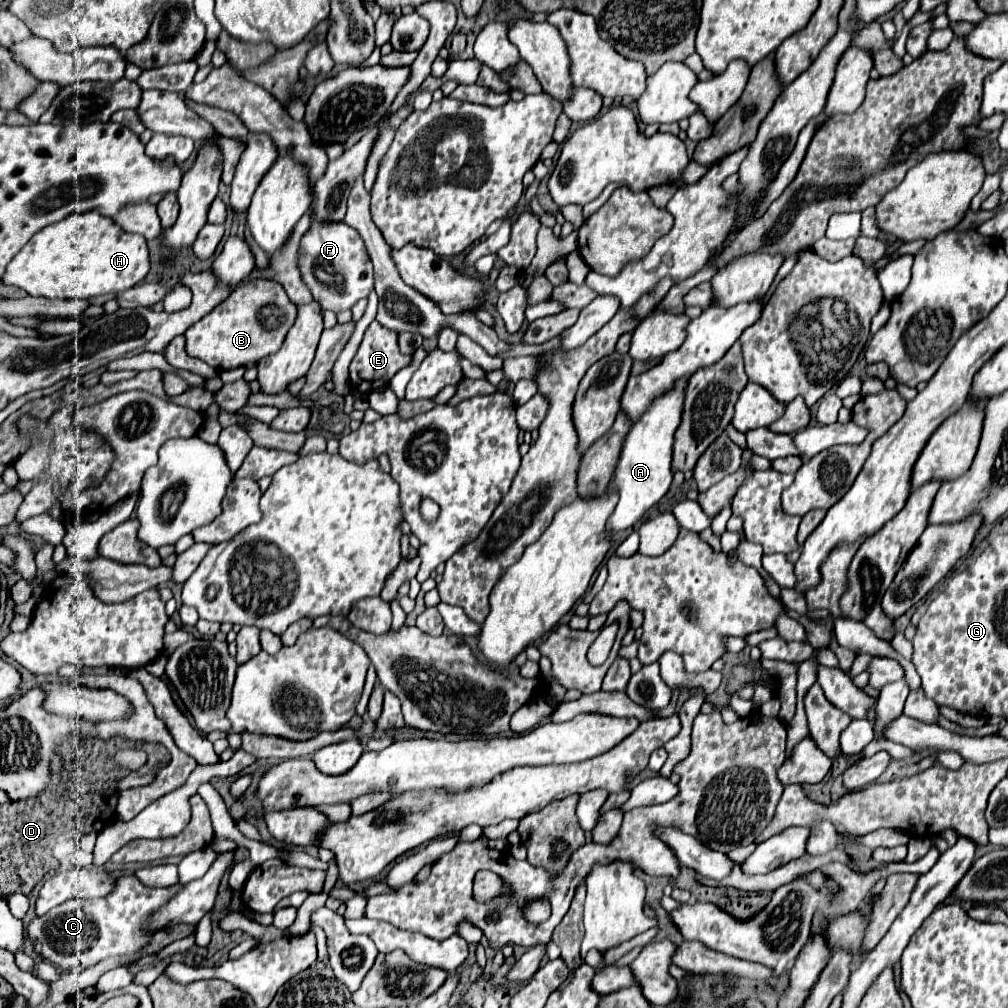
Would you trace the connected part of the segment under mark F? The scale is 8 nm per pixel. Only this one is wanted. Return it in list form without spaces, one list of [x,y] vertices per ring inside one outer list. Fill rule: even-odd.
[[[313,220],[311,230],[301,240],[301,266],[299,268],[313,298],[317,298],[325,310],[333,310],[333,312],[349,310],[353,304],[357,304],[361,298],[365,298],[373,290],[373,270],[371,270],[371,260],[367,258],[367,254],[363,254],[363,240],[345,222],[325,224],[325,222]]]

